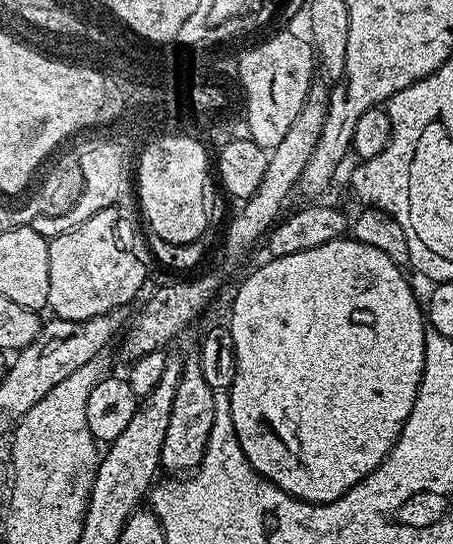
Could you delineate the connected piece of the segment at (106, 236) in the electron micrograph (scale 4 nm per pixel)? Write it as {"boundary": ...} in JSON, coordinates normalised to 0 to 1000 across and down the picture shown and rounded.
{"boundary":[[[249,379],[208,393],[208,401],[190,401],[163,423],[139,426],[106,441],[106,472],[110,474],[110,540],[106,566],[117,583],[135,588],[188,588],[249,574],[256,566],[274,566],[309,537],[318,513],[327,507],[327,493],[289,463],[274,456],[265,443],[265,426],[256,417],[265,412],[263,381]]]}

